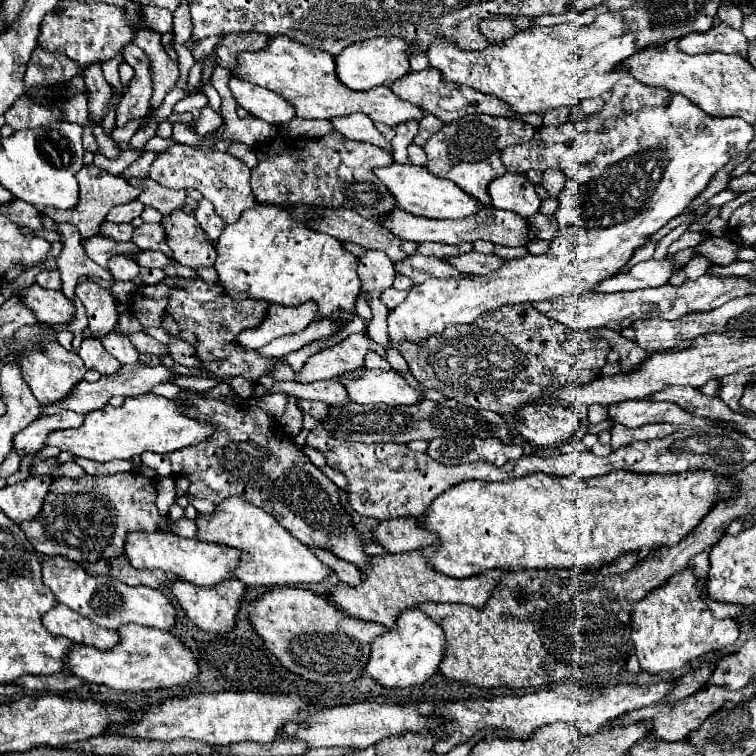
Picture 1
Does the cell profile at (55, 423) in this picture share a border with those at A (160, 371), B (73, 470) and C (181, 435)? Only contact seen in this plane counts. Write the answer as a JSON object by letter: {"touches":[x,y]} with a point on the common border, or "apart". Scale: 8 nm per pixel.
{"A":{"touches":[64,410]},"B":"apart","C":{"touches":[65,428]}}

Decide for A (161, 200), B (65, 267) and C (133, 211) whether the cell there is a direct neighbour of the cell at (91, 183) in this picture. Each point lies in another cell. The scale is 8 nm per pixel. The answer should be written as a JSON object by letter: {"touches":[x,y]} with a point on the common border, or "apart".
{"A":{"touches":[135,186]},"B":{"touches":[72,225]},"C":{"touches":[116,206]}}

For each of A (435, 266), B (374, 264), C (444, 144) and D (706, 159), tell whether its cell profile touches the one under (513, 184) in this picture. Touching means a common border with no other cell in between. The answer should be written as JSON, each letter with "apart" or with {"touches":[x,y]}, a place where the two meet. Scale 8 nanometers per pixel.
{"A":"apart","B":"apart","C":{"touches":[489,184]},"D":{"touches":[517,171]}}

